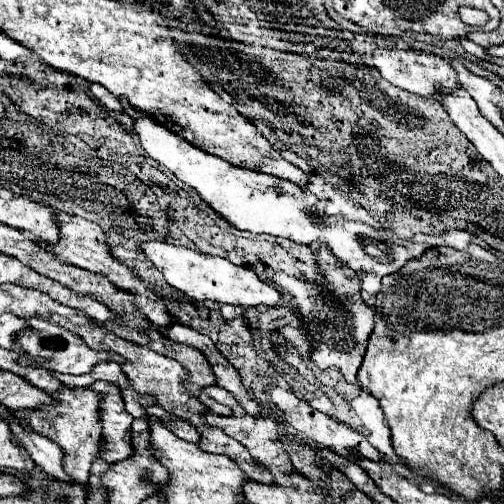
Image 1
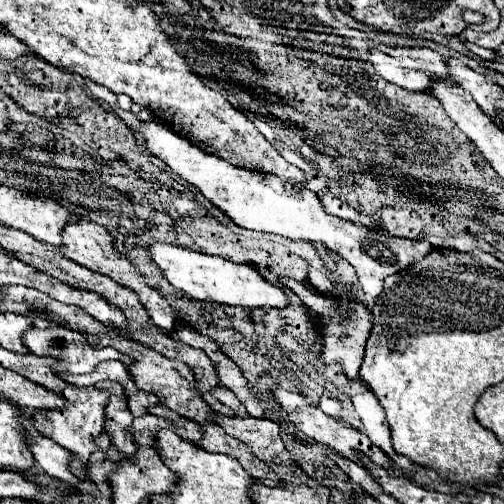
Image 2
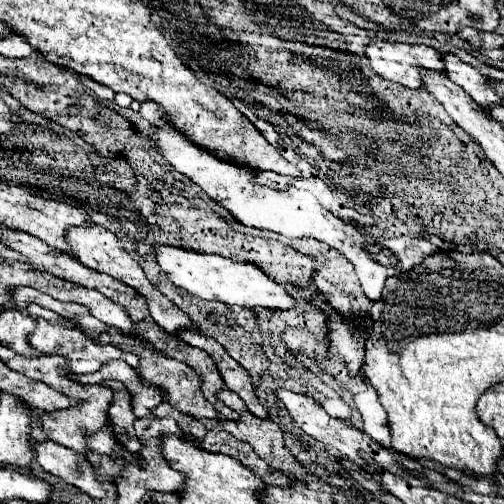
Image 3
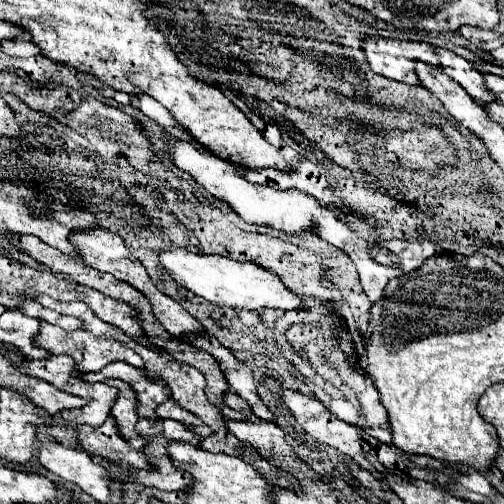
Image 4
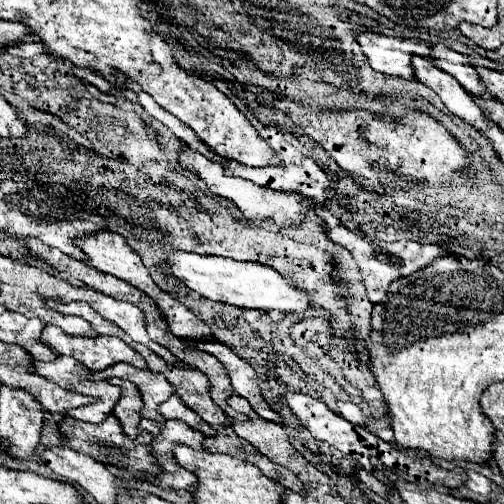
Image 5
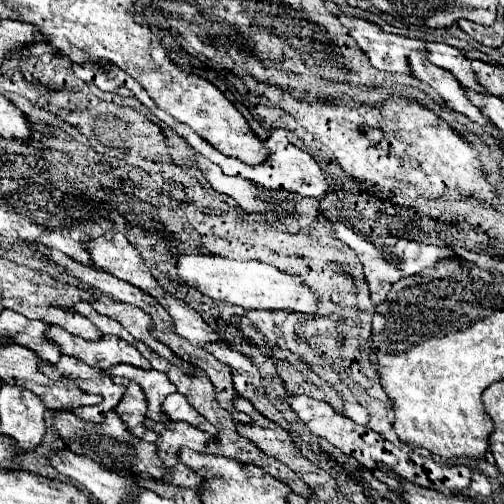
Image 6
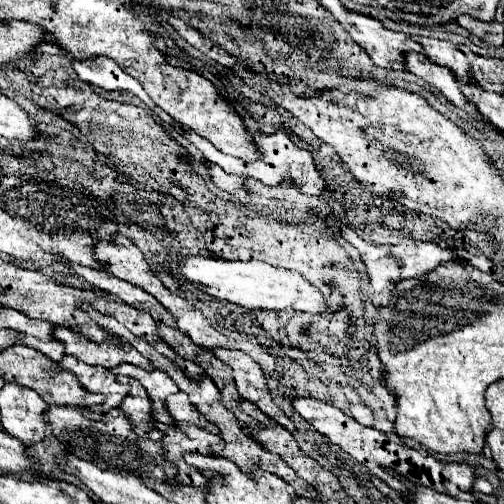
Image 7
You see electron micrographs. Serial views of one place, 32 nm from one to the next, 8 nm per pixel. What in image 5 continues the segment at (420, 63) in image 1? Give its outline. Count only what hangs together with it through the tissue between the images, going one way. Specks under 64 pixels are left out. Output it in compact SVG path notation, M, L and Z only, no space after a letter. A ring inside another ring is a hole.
M368 30L358 32L358 42L376 72L388 76L400 76L404 80L416 80L410 56L422 56L432 60L432 50L420 40L402 40Z

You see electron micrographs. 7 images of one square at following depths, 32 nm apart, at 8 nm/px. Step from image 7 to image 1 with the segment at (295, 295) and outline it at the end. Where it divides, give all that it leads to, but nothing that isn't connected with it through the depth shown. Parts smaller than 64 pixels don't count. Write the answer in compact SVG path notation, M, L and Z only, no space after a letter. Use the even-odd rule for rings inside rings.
M142 242L138 246L138 250L146 256L146 260L154 268L158 268L164 274L166 282L172 288L176 288L190 300L196 300L196 302L214 300L220 304L232 304L232 306L240 306L240 308L250 308L250 306L258 306L258 304L264 304L264 306L282 304L282 294L274 286L264 284L250 268L236 266L226 258L206 256L196 250L168 244L168 242Z

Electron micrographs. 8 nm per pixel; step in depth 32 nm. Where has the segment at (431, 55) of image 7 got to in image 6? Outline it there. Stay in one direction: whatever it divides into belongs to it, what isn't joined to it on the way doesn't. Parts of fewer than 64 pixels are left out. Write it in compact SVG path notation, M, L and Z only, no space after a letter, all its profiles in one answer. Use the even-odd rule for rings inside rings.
M424 42L428 44L428 52L426 58L434 64L440 66L444 70L448 70L450 74L454 74L454 78L468 90L476 90L476 92L484 92L484 88L478 84L476 74L472 72L470 60L456 48L448 46L448 44L440 44L440 42Z

